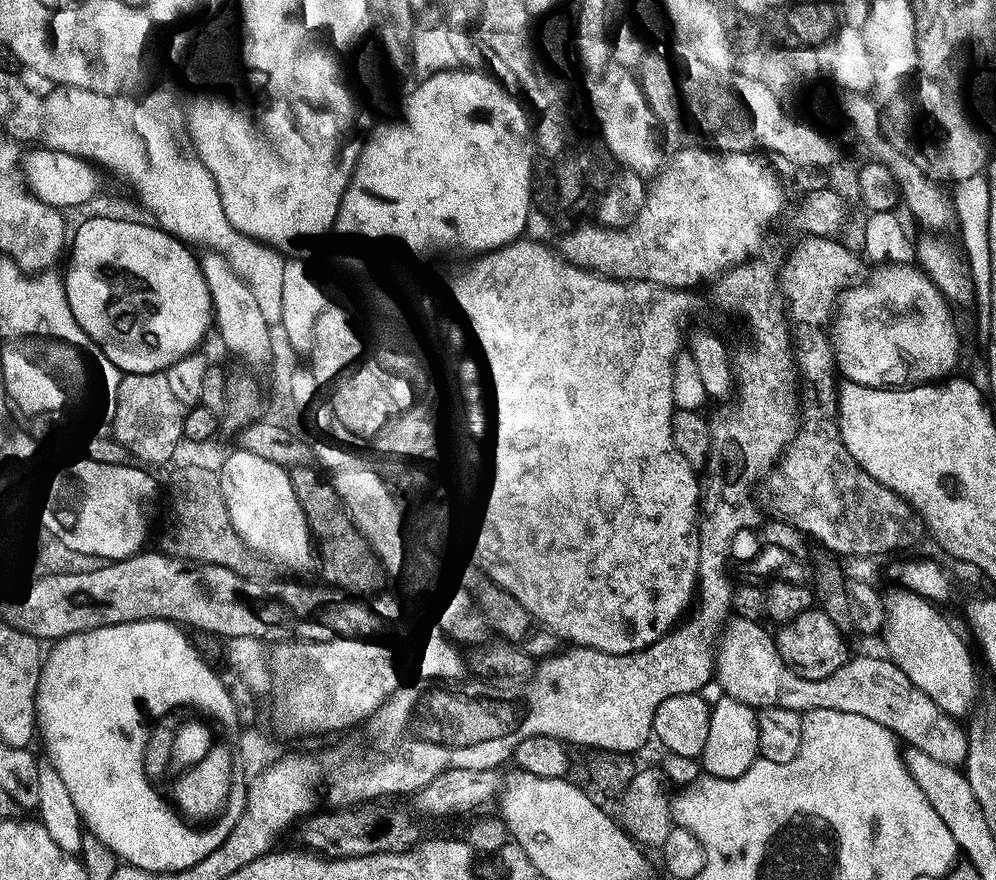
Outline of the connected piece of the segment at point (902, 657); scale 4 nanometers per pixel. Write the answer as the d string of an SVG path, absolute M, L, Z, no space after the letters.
M897 587L896 592L887 593L886 607L888 618L882 629L884 644L888 647L887 655L926 694L943 712L957 718L964 718L977 707L976 700L976 664L972 661L972 652L964 645L964 640L952 629L952 624L939 612L937 605L917 592L909 592L907 588Z

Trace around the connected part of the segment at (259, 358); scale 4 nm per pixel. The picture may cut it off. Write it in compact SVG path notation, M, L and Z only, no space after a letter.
M205 251L199 257L200 269L204 275L204 281L208 287L208 293L212 299L212 314L214 317L215 331L220 331L220 340L237 356L237 361L248 366L264 364L272 356L272 336L270 325L262 318L261 308L250 294L250 286L234 274L230 262L222 258L222 254Z

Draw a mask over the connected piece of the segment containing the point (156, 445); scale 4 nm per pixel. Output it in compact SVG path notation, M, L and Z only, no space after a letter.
M129 372L120 377L116 409L110 414L110 432L118 442L122 442L122 446L126 446L129 457L135 458L141 465L164 464L175 454L176 447L184 440L185 411L185 405L180 404L178 398L174 398L164 372Z

